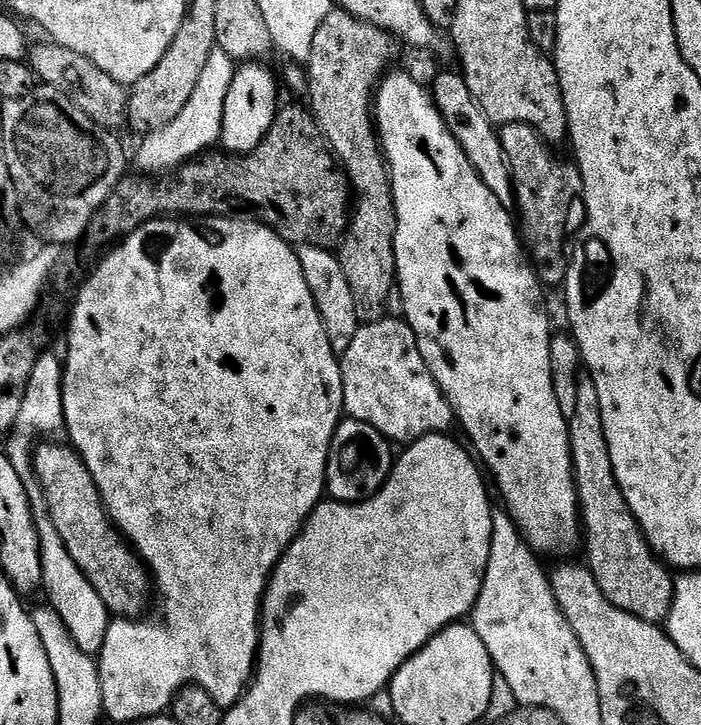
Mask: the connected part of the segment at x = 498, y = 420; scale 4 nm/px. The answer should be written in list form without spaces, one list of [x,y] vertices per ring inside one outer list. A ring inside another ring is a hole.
[[[389,71],[387,75],[381,79],[378,87],[374,92],[374,132],[378,137],[379,147],[382,149],[383,159],[386,161],[386,167],[389,177],[392,182],[392,197],[394,198],[394,206],[396,207],[396,237],[394,238],[394,254],[396,255],[396,283],[398,285],[398,296],[404,299],[404,312],[402,312],[403,319],[407,320],[408,325],[414,330],[416,341],[418,342],[418,350],[422,350],[422,358],[426,358],[426,366],[430,370],[430,374],[434,374],[434,378],[438,382],[438,386],[442,390],[442,394],[448,399],[448,405],[452,408],[453,417],[464,427],[466,435],[472,439],[471,447],[476,447],[475,455],[482,461],[484,459],[483,467],[496,475],[496,484],[500,487],[500,496],[504,499],[503,507],[507,509],[513,520],[516,521],[517,528],[524,533],[529,541],[540,544],[572,544],[577,543],[578,537],[582,532],[582,524],[578,519],[580,510],[580,499],[576,493],[576,476],[572,472],[572,443],[568,437],[568,420],[562,414],[558,406],[558,398],[554,398],[554,382],[552,381],[552,359],[550,358],[550,346],[552,345],[552,338],[554,329],[548,325],[548,316],[544,313],[544,296],[540,293],[542,289],[542,281],[536,275],[536,269],[529,257],[526,255],[526,248],[520,245],[520,236],[516,233],[516,228],[512,225],[512,216],[508,213],[509,209],[502,202],[498,202],[498,198],[494,198],[494,194],[490,190],[490,186],[486,186],[486,182],[482,182],[482,178],[478,174],[478,170],[474,170],[474,166],[470,162],[470,158],[462,150],[462,146],[458,142],[458,138],[451,130],[448,129],[448,124],[444,121],[444,115],[441,114],[440,108],[436,105],[433,93],[428,92],[411,76],[408,72],[392,72]]]

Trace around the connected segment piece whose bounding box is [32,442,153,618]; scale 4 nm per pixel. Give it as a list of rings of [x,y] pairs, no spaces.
[[[56,442],[37,443],[32,454],[34,480],[40,483],[50,525],[110,613],[120,618],[143,617],[153,588],[147,567],[109,520],[104,499],[84,459],[67,443],[52,443]]]

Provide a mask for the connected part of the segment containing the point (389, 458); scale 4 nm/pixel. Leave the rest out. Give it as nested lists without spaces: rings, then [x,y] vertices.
[[[351,418],[341,419],[330,446],[328,455],[328,478],[326,481],[326,492],[333,500],[340,500],[343,504],[358,504],[361,500],[369,500],[371,496],[380,491],[380,487],[388,481],[388,475],[392,472],[394,463],[393,445],[381,432],[374,430],[366,422],[358,422]]]

